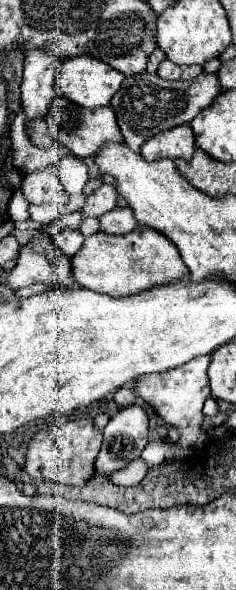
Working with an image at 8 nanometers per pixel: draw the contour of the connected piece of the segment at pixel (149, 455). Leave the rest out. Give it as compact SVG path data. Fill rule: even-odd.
M199 355L199 357L191 359L185 367L175 367L173 371L165 371L165 373L157 373L157 375L139 375L135 379L135 389L137 389L139 397L143 401L147 401L167 425L171 425L179 433L183 433L179 441L171 443L171 445L162 441L149 442L141 455L149 467L159 465L163 461L187 459L195 451L209 445L209 437L205 431L202 431L203 413L201 413L203 403L207 401L207 397L211 397L209 377L207 377L209 363L211 363L211 355Z

